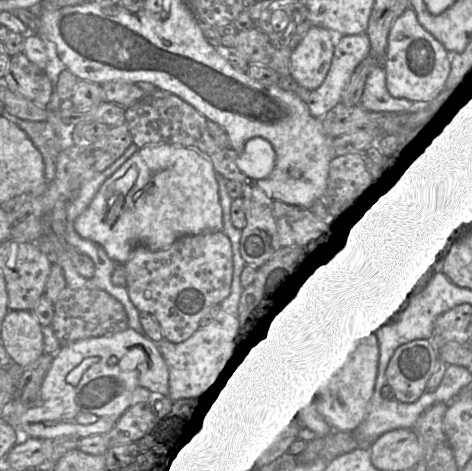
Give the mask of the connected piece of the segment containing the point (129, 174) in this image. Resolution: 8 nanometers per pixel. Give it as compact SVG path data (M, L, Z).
M164 143L139 148L102 184L89 206L75 219L74 228L82 238L99 244L115 263L123 264L137 245L162 250L185 235L222 231L222 207L213 164L186 147Z

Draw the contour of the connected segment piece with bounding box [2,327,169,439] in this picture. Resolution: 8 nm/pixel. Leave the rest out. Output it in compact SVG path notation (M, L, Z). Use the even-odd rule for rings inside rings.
M128 327L112 335L89 337L61 346L54 354L35 401L21 403L14 398L6 405L2 418L29 438L106 434L132 406L131 399L138 387L168 396L169 371L157 344Z

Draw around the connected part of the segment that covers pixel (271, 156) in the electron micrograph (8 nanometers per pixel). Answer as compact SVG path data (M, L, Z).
M261 137L249 139L237 159L239 169L255 180L266 178L275 166L276 153L272 145Z

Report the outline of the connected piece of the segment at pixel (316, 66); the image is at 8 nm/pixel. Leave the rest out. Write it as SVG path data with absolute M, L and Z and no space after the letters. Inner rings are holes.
M311 26L290 55L290 76L298 85L314 90L324 81L333 58L336 35Z

